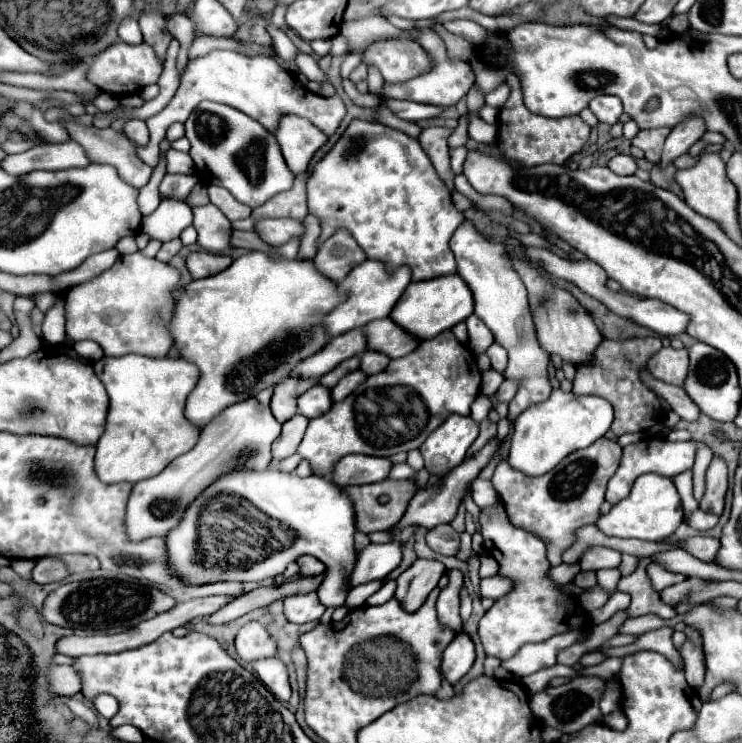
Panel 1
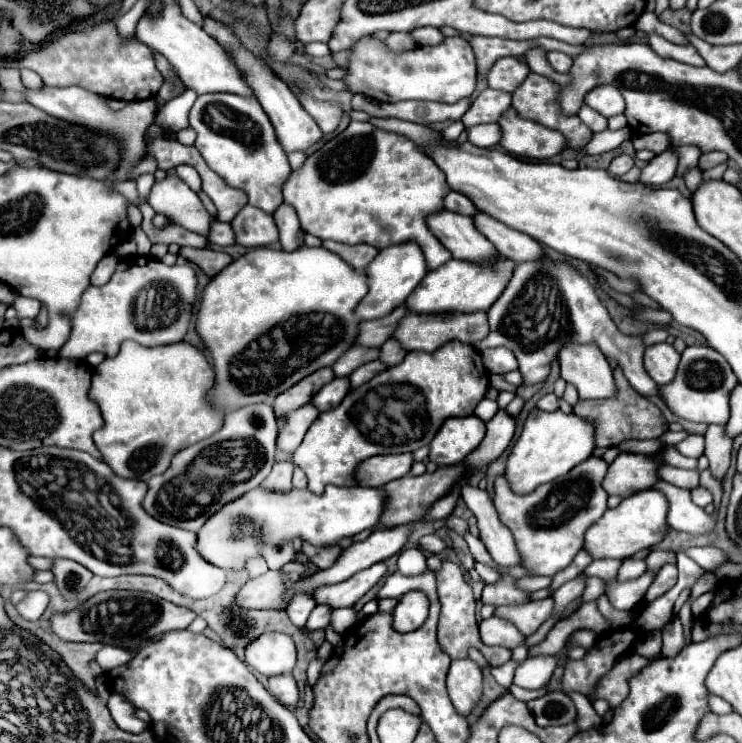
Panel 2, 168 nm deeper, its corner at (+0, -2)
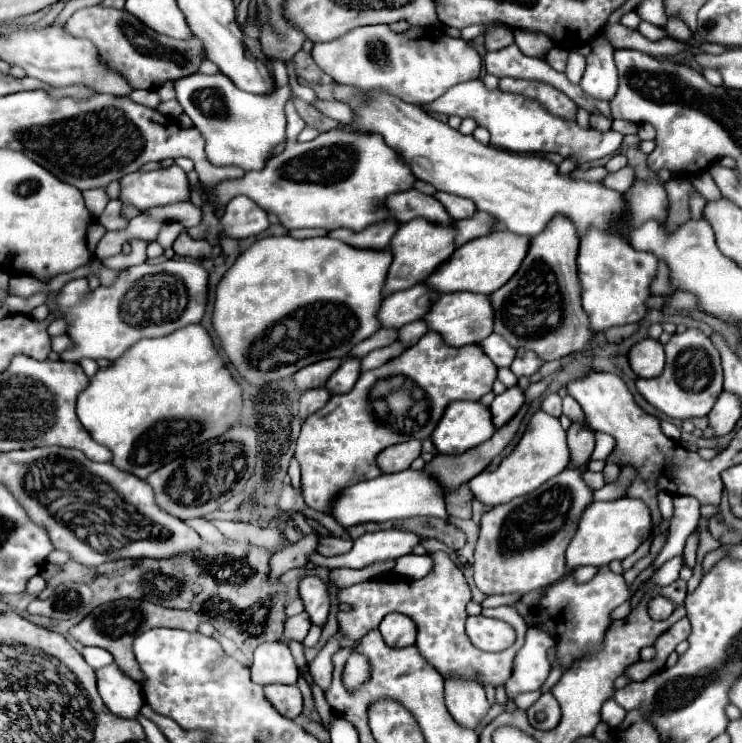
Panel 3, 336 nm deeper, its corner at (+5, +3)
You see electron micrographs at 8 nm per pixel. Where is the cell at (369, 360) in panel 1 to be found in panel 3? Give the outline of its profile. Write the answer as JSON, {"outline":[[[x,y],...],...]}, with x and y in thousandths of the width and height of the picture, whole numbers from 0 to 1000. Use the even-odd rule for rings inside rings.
{"outline":[[[569,431],[553,433],[553,436],[547,436],[547,439],[542,439],[542,441],[536,444],[536,460],[547,463],[547,466],[555,466],[555,463],[561,463],[574,447],[577,447],[577,444],[574,444],[574,436],[571,436]]]}

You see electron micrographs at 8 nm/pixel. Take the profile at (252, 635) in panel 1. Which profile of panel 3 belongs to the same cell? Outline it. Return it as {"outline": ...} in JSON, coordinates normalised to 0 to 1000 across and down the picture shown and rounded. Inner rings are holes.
{"outline":[[[353,864],[342,875],[342,891],[337,896],[340,915],[358,921],[399,921],[402,899],[383,864]]]}

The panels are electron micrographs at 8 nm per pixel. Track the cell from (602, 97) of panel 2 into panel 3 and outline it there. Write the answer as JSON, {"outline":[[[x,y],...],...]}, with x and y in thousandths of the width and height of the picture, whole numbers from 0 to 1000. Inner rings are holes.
{"outline":[[[814,46],[798,51],[795,62],[798,70],[790,78],[790,97],[782,108],[782,116],[792,129],[822,137],[833,121],[833,97],[825,78],[827,65]]]}

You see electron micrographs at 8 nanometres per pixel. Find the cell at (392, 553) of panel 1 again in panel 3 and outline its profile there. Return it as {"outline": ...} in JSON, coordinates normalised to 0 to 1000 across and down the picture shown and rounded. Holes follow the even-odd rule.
{"outline":[[[423,773],[410,775],[404,781],[402,797],[404,797],[404,805],[410,810],[412,824],[418,826],[420,840],[437,843],[437,834],[442,832],[442,824],[445,824],[445,794],[447,794],[445,783],[434,781]]]}

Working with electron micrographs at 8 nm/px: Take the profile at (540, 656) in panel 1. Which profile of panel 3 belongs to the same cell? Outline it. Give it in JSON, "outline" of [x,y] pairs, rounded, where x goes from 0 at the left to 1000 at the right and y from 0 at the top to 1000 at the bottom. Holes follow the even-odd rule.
{"outline":[[[714,843],[708,856],[704,875],[693,886],[693,910],[682,918],[685,939],[693,939],[701,931],[725,929],[741,904],[737,876],[748,868],[748,861],[736,849]]]}

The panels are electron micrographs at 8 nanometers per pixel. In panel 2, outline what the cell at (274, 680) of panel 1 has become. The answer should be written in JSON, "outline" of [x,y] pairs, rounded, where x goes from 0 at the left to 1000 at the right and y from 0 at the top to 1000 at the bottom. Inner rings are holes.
{"outline":[[[376,908],[371,914],[360,914],[360,930],[384,952],[400,952],[403,927],[395,908]]]}

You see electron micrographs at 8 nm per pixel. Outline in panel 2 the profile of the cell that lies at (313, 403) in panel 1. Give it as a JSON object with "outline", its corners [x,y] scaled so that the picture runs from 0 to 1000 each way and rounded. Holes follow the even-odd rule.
{"outline":[[[451,507],[446,515],[441,515],[425,534],[419,542],[425,542],[425,548],[430,548],[430,553],[443,553],[449,548],[454,548],[460,542],[460,537],[470,529],[470,510],[468,507]]]}

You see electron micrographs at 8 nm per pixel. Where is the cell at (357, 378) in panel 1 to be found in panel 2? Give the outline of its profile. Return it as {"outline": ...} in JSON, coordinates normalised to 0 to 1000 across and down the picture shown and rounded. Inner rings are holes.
{"outline":[[[508,483],[508,486],[497,486],[497,489],[492,489],[489,494],[478,497],[478,499],[470,505],[473,521],[478,524],[478,521],[484,521],[484,518],[489,518],[489,515],[500,513],[508,502],[513,502],[513,499],[519,499],[519,497],[522,497],[522,491],[519,491],[519,489],[513,489],[511,483]]]}

